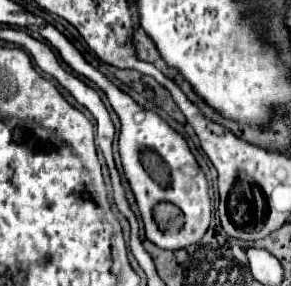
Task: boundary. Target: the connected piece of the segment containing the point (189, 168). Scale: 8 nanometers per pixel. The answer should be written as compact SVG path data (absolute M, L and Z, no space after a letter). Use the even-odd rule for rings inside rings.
M43 26L39 28L39 34L59 52L59 56L63 58L63 62L67 66L71 66L71 70L75 70L77 74L89 78L91 82L95 82L107 96L111 108L117 112L119 120L121 120L121 134L119 134L119 154L121 154L121 164L123 164L123 174L133 190L133 196L135 196L135 202L137 202L137 208L141 212L141 218L143 218L143 224L145 224L145 236L149 242L153 242L155 246L163 248L163 250L181 250L189 244L195 244L203 238L203 234L207 232L209 228L209 220L211 220L211 200L209 200L209 194L207 194L207 178L203 174L203 170L199 168L195 156L191 154L185 138L181 134L177 134L175 130L169 128L169 124L159 118L155 112L147 112L145 114L145 120L141 124L137 124L133 120L133 114L139 112L139 104L133 102L131 96L127 96L125 92L121 92L107 76L103 76L97 68L93 68L91 64L87 64L87 60L81 56L81 52L55 28L55 26ZM147 148L147 150L153 150L157 152L163 162L169 166L169 172L171 172L171 184L167 188L159 186L149 174L147 170L143 168L141 164L141 150ZM161 200L167 200L167 202L175 202L175 206L179 206L183 210L183 218L185 218L185 224L179 232L175 232L173 236L165 236L161 234L161 230L157 228L155 220L153 220L153 206L159 204Z

